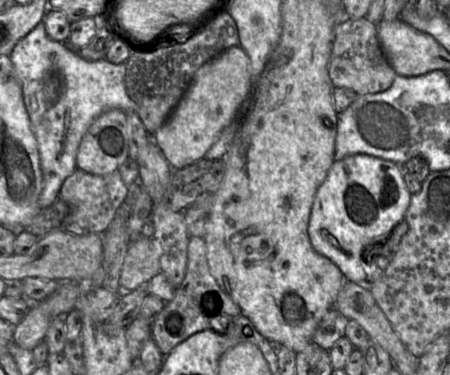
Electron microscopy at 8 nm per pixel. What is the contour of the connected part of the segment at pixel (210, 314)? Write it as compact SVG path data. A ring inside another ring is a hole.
M190 236L183 282L176 288L174 297L166 302L152 321L151 335L157 347L166 357L179 343L199 331L212 329L224 333L224 329L240 314L239 306L221 289L210 272L204 238Z

